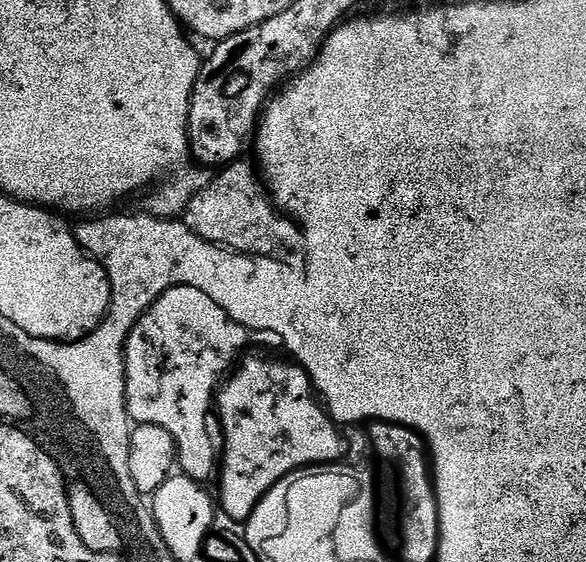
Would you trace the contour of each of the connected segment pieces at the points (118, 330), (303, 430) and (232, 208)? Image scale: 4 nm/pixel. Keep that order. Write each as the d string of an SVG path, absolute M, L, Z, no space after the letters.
M111 294L109 306L99 326L84 340L76 341L55 341L38 339L36 344L32 344L32 336L21 331L20 328L8 324L4 327L4 332L10 331L12 336L20 336L20 344L28 348L28 352L36 352L36 356L44 356L56 372L60 372L60 380L72 388L72 400L88 400L88 392L98 392L98 388L119 388L125 384L125 366L123 357L120 354L120 341L129 336L134 322L138 320L140 314L144 313L143 308L136 308L136 296L128 300L128 296L115 296Z
M262 356L243 360L218 392L222 429L218 497L220 507L226 507L235 520L247 520L257 502L268 495L268 484L292 468L292 464L327 462L336 452L342 452L335 430L326 427L328 421L308 400L308 380L304 380L303 368L294 362L283 368L275 358Z
M241 158L221 167L216 174L220 176L213 175L209 179L208 185L189 202L186 210L182 213L183 227L187 231L198 234L198 238L202 238L206 242L219 244L221 248L225 248L230 243L236 245L236 248L256 253L286 252L289 249L297 249L298 237L295 228L288 223L284 214L269 208L268 202L264 198L264 193L268 189L259 171L251 163L248 165L246 160Z

